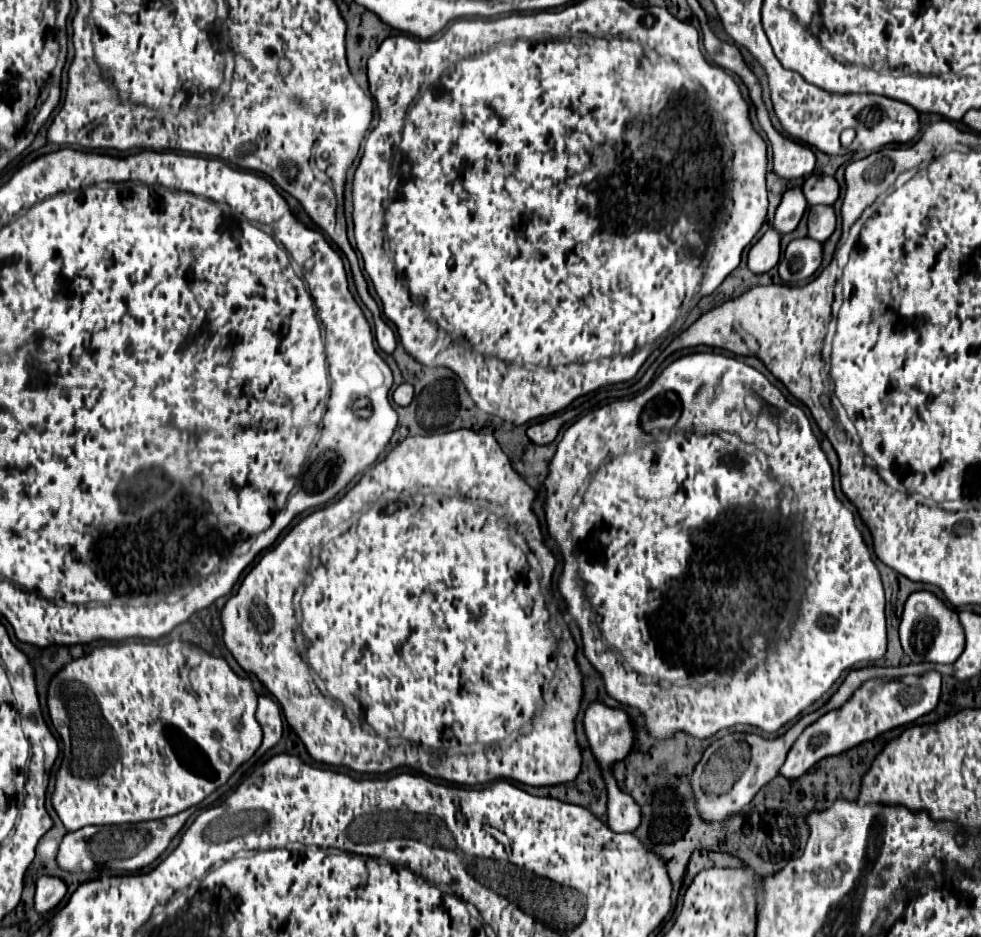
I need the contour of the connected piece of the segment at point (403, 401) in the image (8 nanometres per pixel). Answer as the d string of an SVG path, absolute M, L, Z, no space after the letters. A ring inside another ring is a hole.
M404 382L404 384L400 384L400 386L394 390L392 398L394 398L394 402L396 402L398 406L408 406L408 404L412 402L414 394L414 388Z

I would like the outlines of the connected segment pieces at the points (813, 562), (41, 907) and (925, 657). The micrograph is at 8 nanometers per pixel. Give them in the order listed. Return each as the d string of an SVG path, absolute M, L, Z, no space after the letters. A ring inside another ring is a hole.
M694 352L694 354L686 354L678 360L674 360L670 366L666 366L662 370L662 374L642 394L629 399L622 398L622 400L616 400L616 402L596 408L592 412L588 412L586 416L582 416L580 420L576 420L564 432L562 440L558 442L556 454L548 464L548 476L544 480L544 488L548 492L546 502L544 502L548 534L558 542L558 548L560 548L560 554L564 560L564 570L558 578L558 590L566 600L568 614L574 618L574 622L578 624L578 628L582 632L584 654L590 660L590 664L600 672L608 696L618 700L620 704L638 708L640 714L644 716L646 730L652 738L666 740L666 738L672 738L672 734L676 734L676 732L686 732L690 736L706 740L706 738L714 736L718 730L732 728L736 724L754 726L766 734L774 734L784 724L798 718L816 700L820 700L832 688L832 684L842 676L844 670L850 670L862 662L876 662L876 660L884 658L884 654L886 654L886 616L884 616L886 598L884 598L884 586L880 580L880 572L870 556L870 550L862 538L862 532L856 524L852 510L848 510L836 498L833 482L830 462L826 458L826 454L822 452L820 442L814 436L810 420L804 414L804 410L800 406L788 402L786 396L774 384L770 384L764 374L740 360L736 360L734 356L724 356L724 354L714 354L714 352ZM706 383L710 384L709 386L725 390L725 413L721 413L722 417L719 417L722 422L720 431L724 431L724 437L718 434L688 432L688 428L684 428L684 432L680 432L680 430L672 432L664 442L652 442L660 436L660 434L656 434L656 430L660 432L660 430L676 428L680 416L684 416L684 412L690 408L692 400L696 398L698 390ZM756 394L763 404L762 408L765 407L769 413L774 413L775 417L780 418L776 414L776 408L782 412L788 412L788 414L784 414L786 422L780 428L780 432L790 432L790 436L786 434L784 448L782 446L774 448L770 442L762 442L762 448L758 448L760 438L764 440L762 432L742 436L744 428L756 426L751 425L751 421L747 420L747 409L756 409L756 397L754 397ZM797 508L802 508L802 512L806 516L806 522L804 522L806 552L804 552L804 542L802 542L802 520L800 520L800 514L796 512ZM576 564L580 568L580 578L578 578ZM780 564L782 564L782 578L788 580L788 584L794 588L776 586L776 584L780 584ZM806 584L808 584L808 588L804 595ZM600 642L606 642L608 650L598 648L598 646L602 646ZM642 676L658 678L668 684L644 684Z
M42 876L36 882L36 896L34 896L34 908L36 912L44 914L50 912L60 904L60 900L66 894L66 884L60 878L54 876Z
M914 592L904 604L904 614L900 620L900 642L912 664L934 662L952 664L964 650L964 632L958 622L958 614L936 598L932 592Z

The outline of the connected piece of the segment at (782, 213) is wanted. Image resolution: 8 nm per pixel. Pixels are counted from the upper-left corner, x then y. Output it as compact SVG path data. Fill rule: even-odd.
M800 188L786 190L782 196L782 202L776 210L776 216L772 220L772 228L780 234L792 232L798 226L798 222L802 220L804 210L806 210L806 198L804 198L802 190Z

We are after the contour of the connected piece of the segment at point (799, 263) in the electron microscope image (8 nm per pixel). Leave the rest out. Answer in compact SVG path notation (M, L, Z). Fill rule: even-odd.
M812 238L792 240L784 252L784 260L778 264L778 274L786 284L798 284L808 280L822 262L822 244Z

